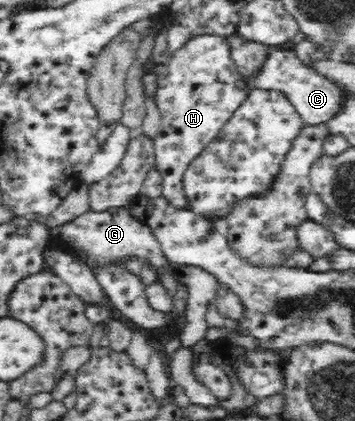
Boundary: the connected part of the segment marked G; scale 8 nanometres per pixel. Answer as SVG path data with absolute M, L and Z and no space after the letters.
M112 207L104 212L89 209L75 219L65 222L62 226L50 228L50 234L67 243L80 257L84 257L86 261L90 261L96 267L124 265L127 259L137 257L143 265L153 267L158 279L161 279L171 269L175 271L177 267L176 263L165 257L151 230L140 221L136 221L126 209L121 207Z

